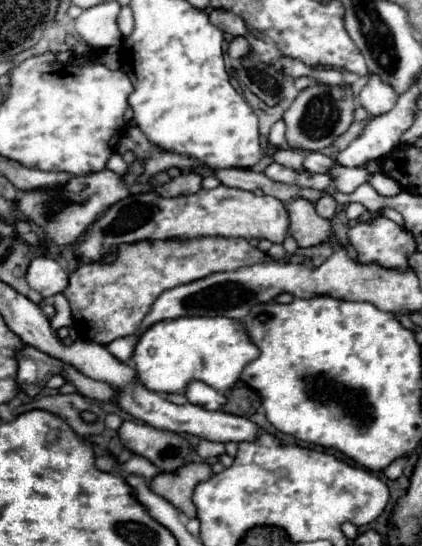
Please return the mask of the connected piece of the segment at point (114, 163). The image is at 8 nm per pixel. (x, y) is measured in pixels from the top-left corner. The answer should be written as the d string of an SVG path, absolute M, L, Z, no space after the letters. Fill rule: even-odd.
M114 154L110 160L108 160L108 164L106 164L106 168L110 168L110 170L114 170L114 172L118 172L120 176L124 176L126 172L128 172L128 164L122 160L122 156L120 154Z

